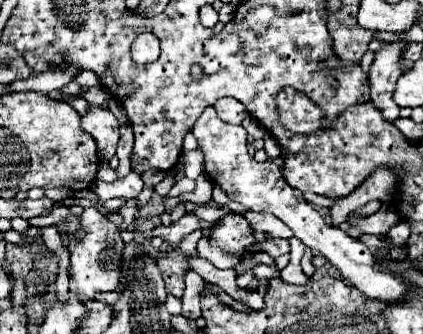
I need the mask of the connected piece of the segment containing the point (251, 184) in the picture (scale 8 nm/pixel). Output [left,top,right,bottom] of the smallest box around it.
[193,107,405,301]

